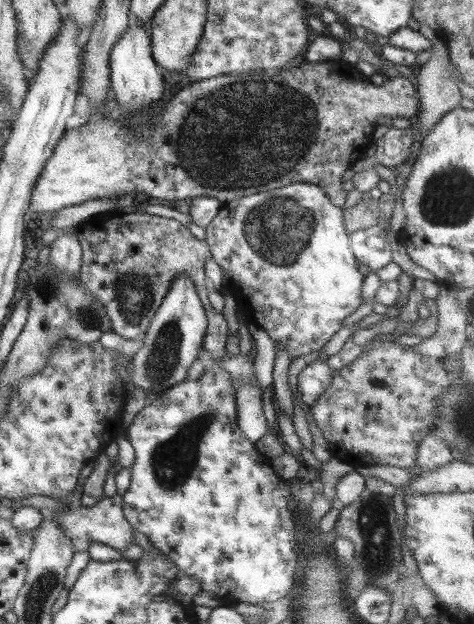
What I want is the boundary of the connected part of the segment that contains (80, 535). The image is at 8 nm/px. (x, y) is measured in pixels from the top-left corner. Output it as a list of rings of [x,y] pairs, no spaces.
[[[117,494],[107,498],[102,496],[99,502],[90,508],[87,507],[68,507],[67,512],[57,511],[51,513],[51,517],[63,527],[63,533],[71,542],[73,552],[87,550],[87,546],[91,542],[97,544],[105,544],[109,548],[116,551],[122,551],[133,544],[133,529],[131,525],[125,520],[122,512],[122,498]]]

